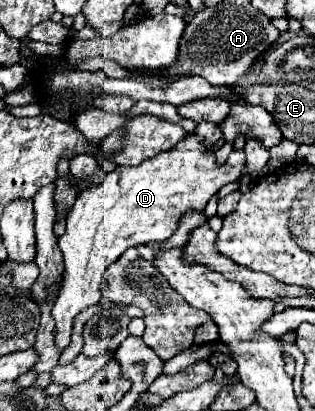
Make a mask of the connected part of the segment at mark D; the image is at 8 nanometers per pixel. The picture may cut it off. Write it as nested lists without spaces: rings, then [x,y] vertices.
[[[187,135],[177,143],[177,147],[135,167],[119,165],[115,171],[105,175],[103,183],[91,185],[85,193],[79,193],[67,215],[67,229],[59,237],[65,277],[51,309],[51,317],[55,319],[53,337],[59,351],[69,347],[73,321],[79,311],[101,299],[99,287],[109,263],[117,261],[121,253],[133,245],[169,239],[183,213],[203,211],[213,193],[217,193],[223,185],[241,179],[245,165],[243,151],[233,151],[221,167],[215,165],[215,157],[207,157],[205,151],[207,147],[197,135]]]

